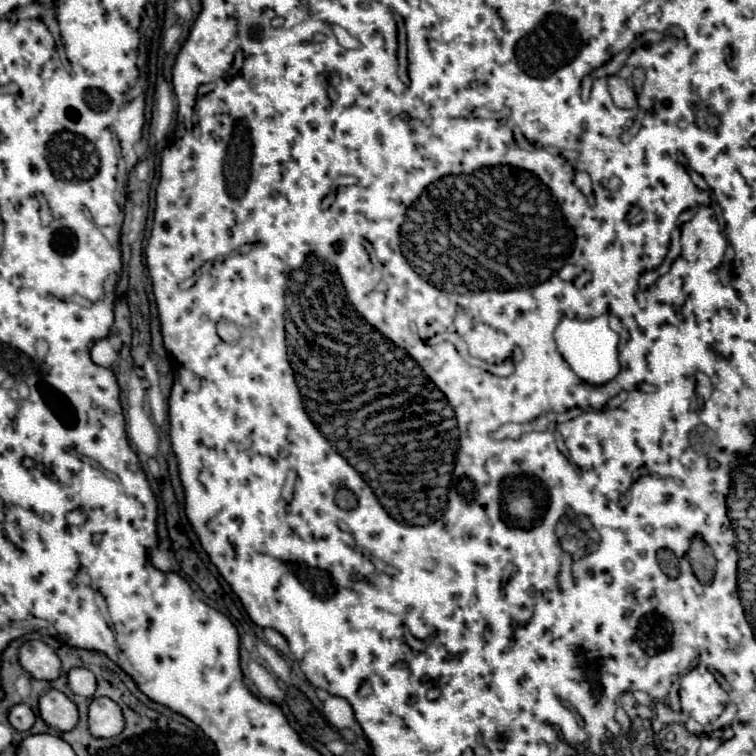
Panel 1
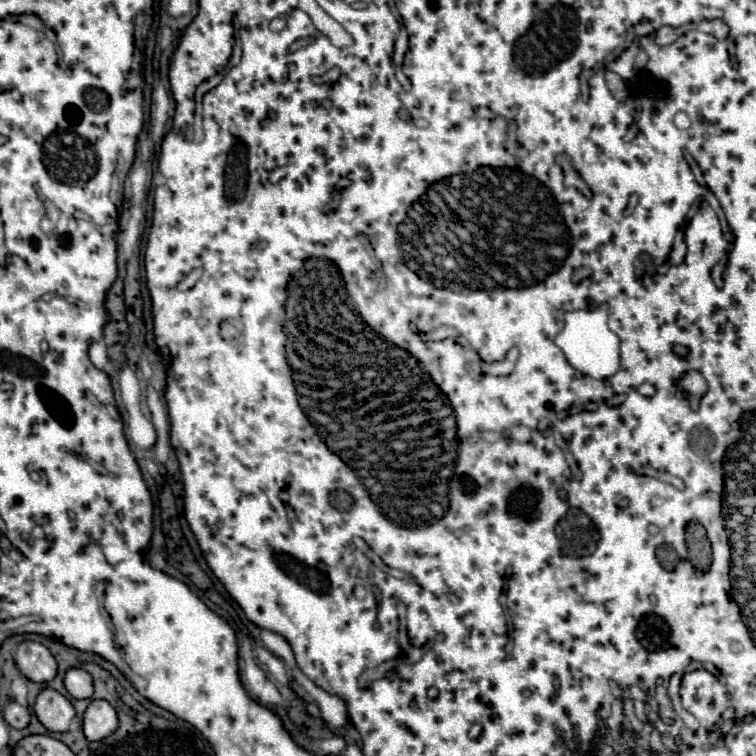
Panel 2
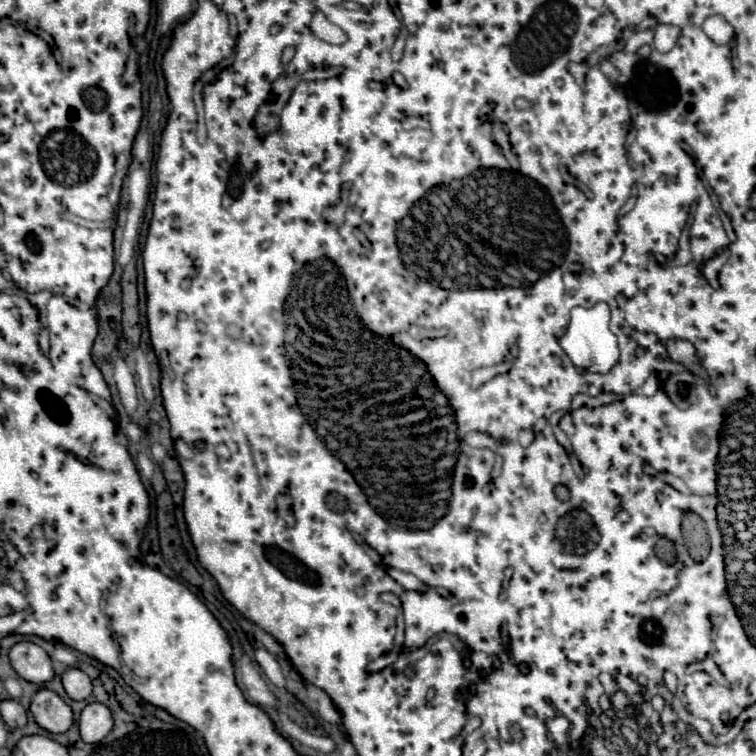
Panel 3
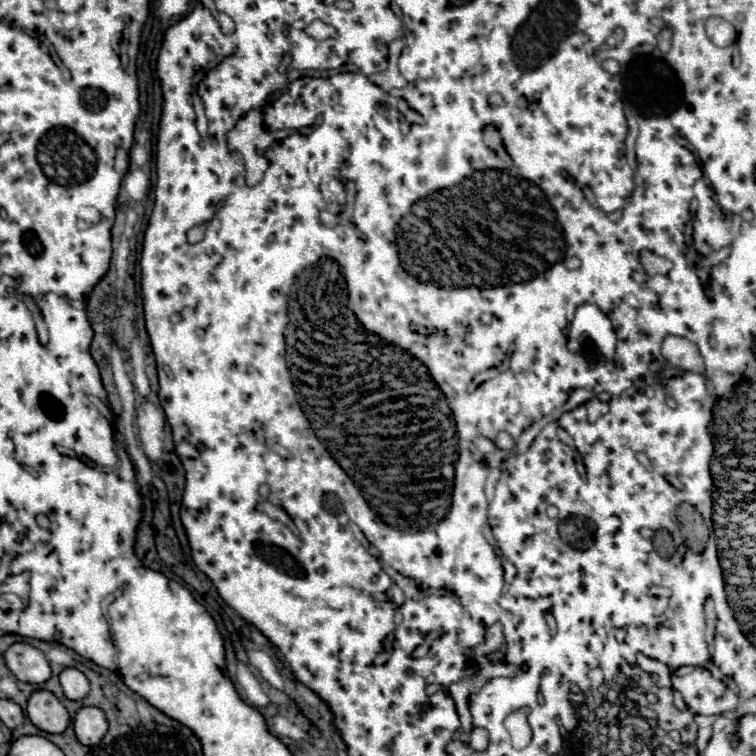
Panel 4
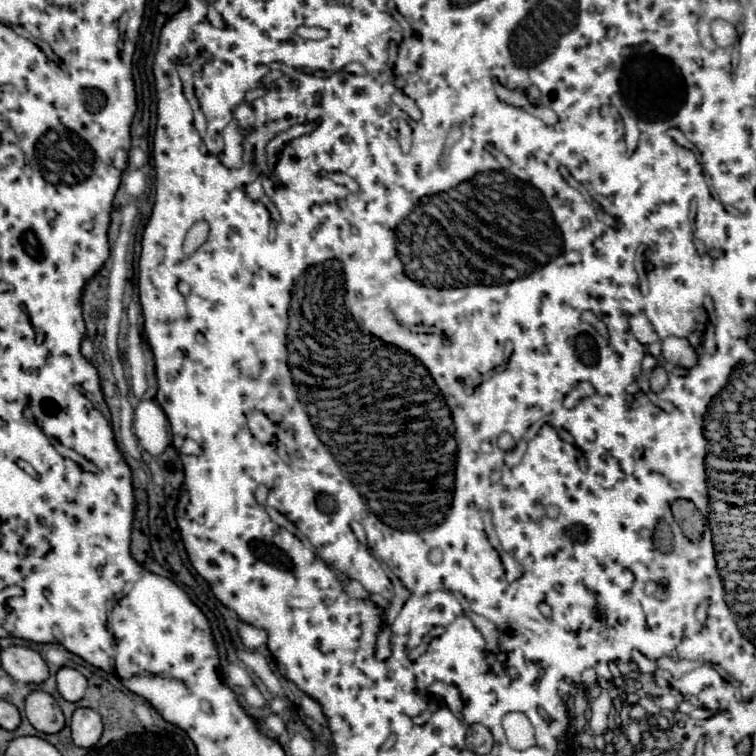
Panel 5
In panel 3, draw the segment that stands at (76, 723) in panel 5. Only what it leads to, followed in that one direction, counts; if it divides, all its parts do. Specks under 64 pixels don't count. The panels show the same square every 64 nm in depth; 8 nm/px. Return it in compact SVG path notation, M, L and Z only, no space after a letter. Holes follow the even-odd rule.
M100 702L88 704L80 714L80 736L84 742L100 742L114 726L114 718L108 706Z

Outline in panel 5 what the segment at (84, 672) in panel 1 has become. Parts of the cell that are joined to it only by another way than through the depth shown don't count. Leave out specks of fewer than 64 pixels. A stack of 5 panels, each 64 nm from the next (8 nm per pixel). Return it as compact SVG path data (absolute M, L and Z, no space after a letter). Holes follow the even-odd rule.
M60 668L56 680L58 680L58 692L68 702L78 702L88 686L88 680L74 668Z

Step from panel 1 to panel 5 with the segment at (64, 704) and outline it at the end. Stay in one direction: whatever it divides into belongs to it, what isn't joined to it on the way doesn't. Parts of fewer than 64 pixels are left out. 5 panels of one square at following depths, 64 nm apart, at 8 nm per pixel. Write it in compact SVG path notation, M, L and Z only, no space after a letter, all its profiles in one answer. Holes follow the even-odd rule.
M34 690L28 694L26 698L26 718L30 720L30 724L44 734L56 734L62 730L62 710L58 706L58 702L42 692L42 690Z

